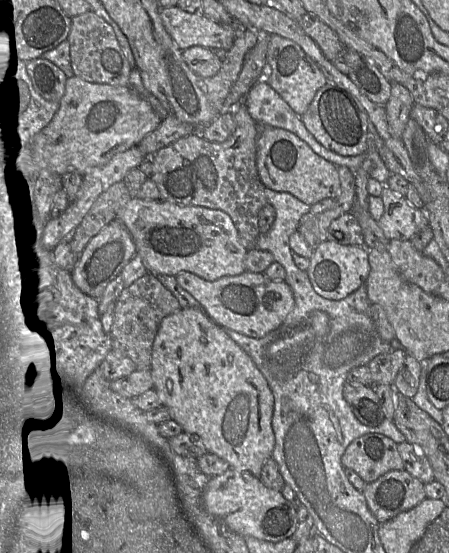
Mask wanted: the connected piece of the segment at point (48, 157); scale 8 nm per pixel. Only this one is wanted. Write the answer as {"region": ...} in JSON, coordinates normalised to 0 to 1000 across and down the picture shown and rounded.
{"region":[[[171,137],[149,141],[145,150],[145,166],[131,184],[131,195],[109,222],[91,233],[71,251],[65,262],[65,318],[67,333],[71,324],[85,325],[94,311],[111,311],[140,316],[151,311],[176,313],[185,316],[209,302],[220,302],[241,295],[256,280],[276,275],[287,268],[303,264],[325,244],[345,235],[359,222],[359,213],[345,204],[336,190],[312,174],[307,174],[287,156],[249,156],[238,152],[194,148]]]}

